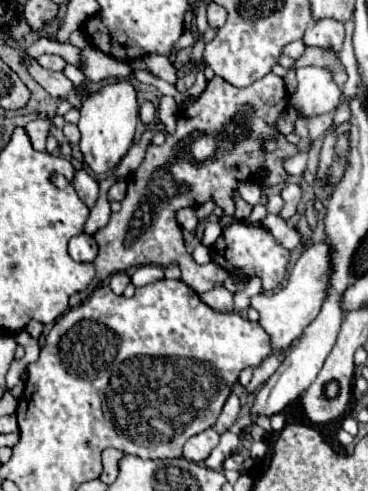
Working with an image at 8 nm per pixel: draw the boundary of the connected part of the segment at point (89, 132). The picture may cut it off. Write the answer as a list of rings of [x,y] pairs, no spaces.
[[[117,79],[113,83],[105,83],[99,91],[87,95],[81,105],[81,153],[83,159],[95,173],[105,173],[113,169],[127,149],[133,145],[135,127],[139,119],[139,103],[137,103],[137,89],[131,85],[129,79]]]

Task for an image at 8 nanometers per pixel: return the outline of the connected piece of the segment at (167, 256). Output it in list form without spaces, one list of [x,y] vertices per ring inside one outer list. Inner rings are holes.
[[[269,73],[263,79],[255,81],[249,87],[233,87],[231,83],[223,81],[221,77],[213,77],[207,83],[207,89],[195,99],[195,103],[187,105],[185,109],[179,111],[177,117],[177,127],[175,133],[165,135],[165,143],[163,145],[149,145],[147,155],[143,159],[143,163],[139,165],[139,169],[133,173],[133,179],[129,179],[129,187],[127,187],[127,195],[121,201],[121,211],[119,213],[111,213],[109,223],[99,229],[95,233],[95,241],[99,245],[99,255],[93,261],[97,273],[95,279],[91,281],[91,285],[81,291],[71,295],[69,305],[77,307],[81,305],[93,289],[101,287],[103,281],[119,271],[125,271],[129,267],[138,267],[131,276],[131,282],[134,286],[143,286],[164,278],[164,270],[160,266],[155,265],[171,265],[177,263],[177,259],[185,253],[185,243],[183,243],[183,235],[179,231],[179,227],[175,227],[175,213],[183,207],[199,207],[205,201],[215,201],[219,207],[223,207],[225,213],[233,215],[235,207],[233,207],[233,199],[231,199],[231,191],[237,189],[237,185],[241,181],[247,179],[255,179],[259,177],[263,185],[275,185],[279,181],[283,181],[287,177],[285,169],[283,169],[283,159],[291,157],[297,153],[297,147],[289,141],[285,141],[285,137],[277,131],[277,117],[279,113],[287,107],[287,89],[281,77]],[[267,137],[277,137],[279,139],[279,147],[273,153],[265,153],[263,151],[263,139]]]

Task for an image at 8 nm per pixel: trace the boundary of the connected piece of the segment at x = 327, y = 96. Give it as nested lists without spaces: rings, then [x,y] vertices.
[[[297,69],[297,85],[297,90],[289,96],[289,105],[297,109],[303,119],[329,113],[339,105],[341,91],[327,69]]]

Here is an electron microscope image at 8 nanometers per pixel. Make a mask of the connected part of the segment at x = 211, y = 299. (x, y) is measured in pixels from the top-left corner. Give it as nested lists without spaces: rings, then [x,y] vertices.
[[[217,285],[215,289],[211,289],[207,293],[201,293],[199,297],[205,305],[209,305],[215,311],[223,311],[223,313],[233,311],[233,295],[223,285]]]

